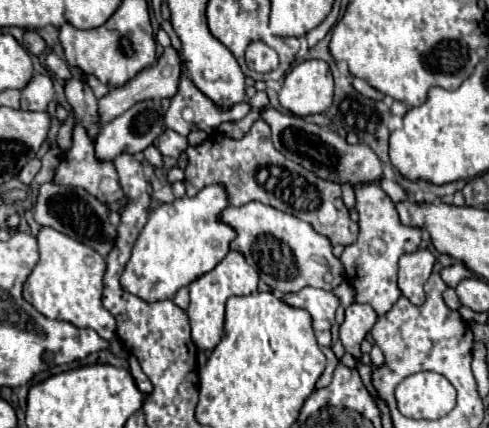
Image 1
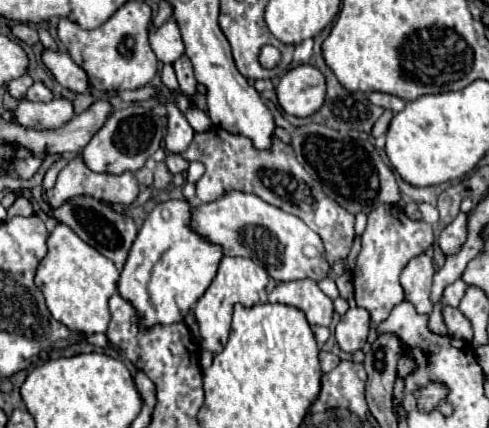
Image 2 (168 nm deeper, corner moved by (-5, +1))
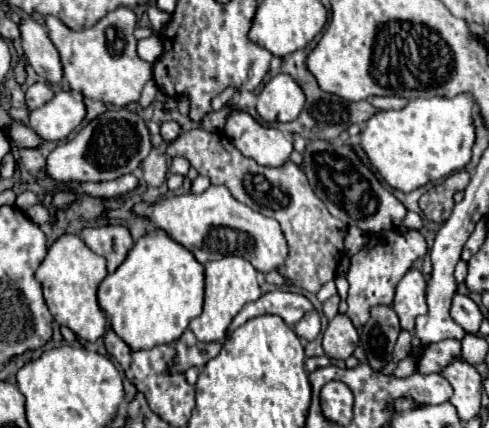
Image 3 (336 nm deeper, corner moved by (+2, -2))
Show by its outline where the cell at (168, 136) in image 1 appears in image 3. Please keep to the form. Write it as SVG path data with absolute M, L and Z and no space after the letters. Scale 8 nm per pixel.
M164 122L162 124L162 138L166 142L174 142L180 136L180 126L176 122Z

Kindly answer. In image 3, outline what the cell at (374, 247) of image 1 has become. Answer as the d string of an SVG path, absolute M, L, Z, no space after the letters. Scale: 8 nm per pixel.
M384 230L370 234L368 244L350 258L350 268L346 274L346 280L350 284L346 314L356 328L364 326L364 320L368 320L368 308L372 308L372 304L392 304L398 282L412 268L412 264L424 254L426 254L426 242L418 230L408 230L406 234L400 234L398 230Z

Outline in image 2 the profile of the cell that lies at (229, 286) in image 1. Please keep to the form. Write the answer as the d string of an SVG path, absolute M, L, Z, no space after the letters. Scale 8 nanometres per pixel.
M223 257L221 259L215 279L211 281L207 291L199 297L199 301L195 305L195 317L197 317L203 349L207 349L211 353L219 353L223 349L223 345L227 343L229 331L231 331L233 305L243 303L245 307L251 307L251 305L259 303L259 293L265 289L267 281L269 281L267 271L259 265L255 265L251 259L245 259L245 257Z

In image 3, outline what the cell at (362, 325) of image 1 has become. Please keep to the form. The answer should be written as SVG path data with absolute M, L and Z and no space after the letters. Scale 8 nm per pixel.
M338 314L328 322L328 328L322 336L322 348L328 358L346 360L358 346L358 332L348 320L348 316Z

